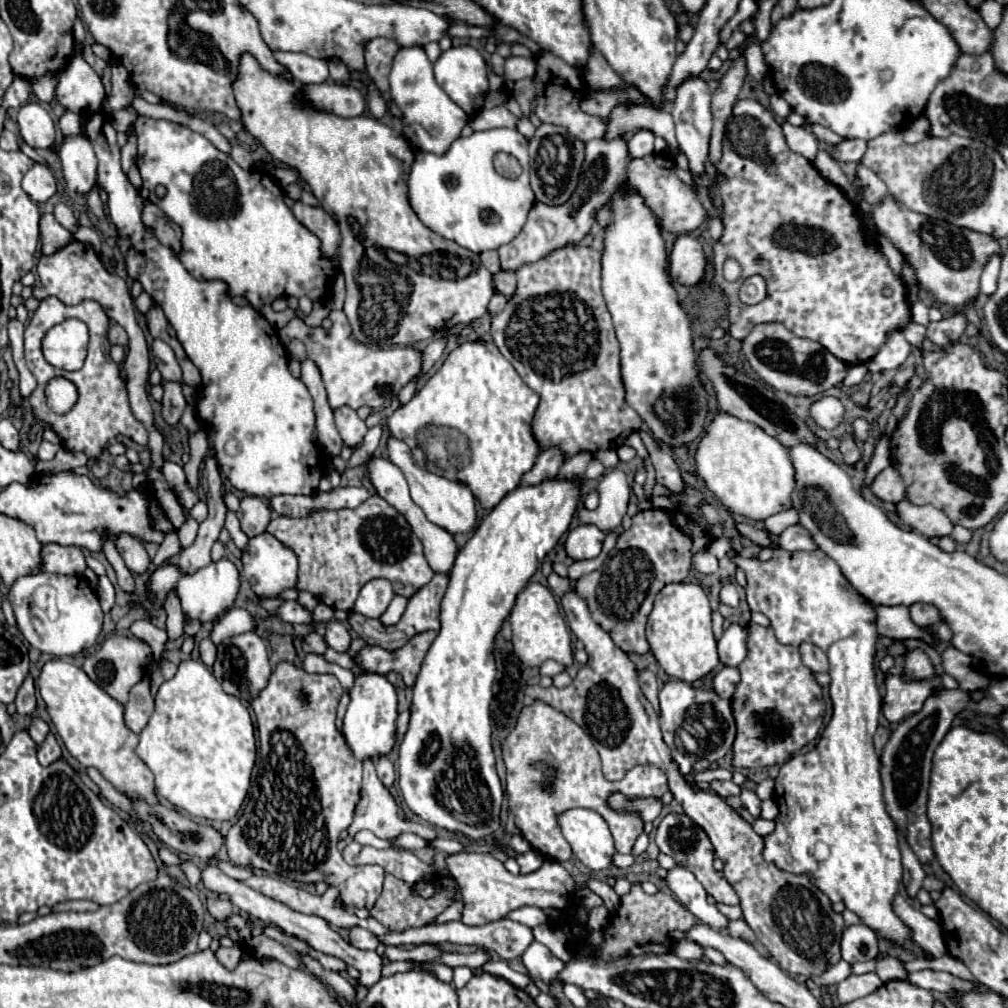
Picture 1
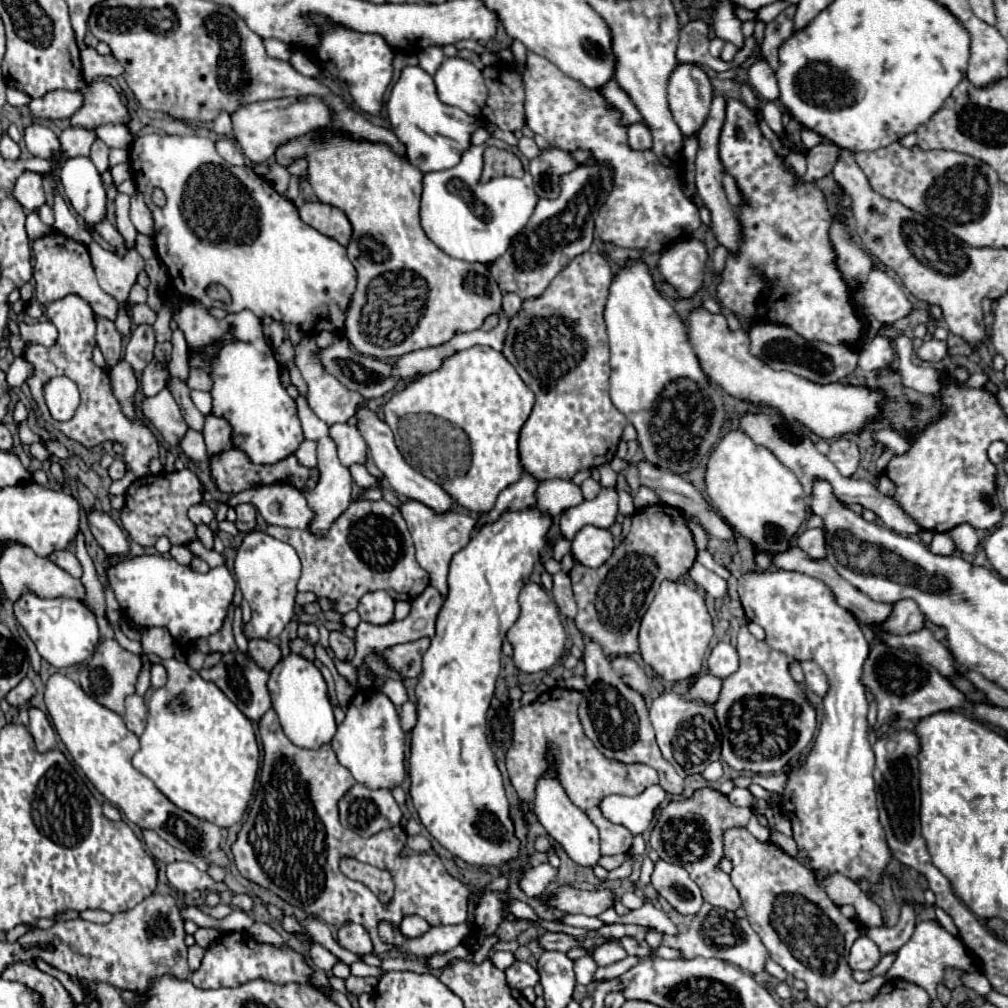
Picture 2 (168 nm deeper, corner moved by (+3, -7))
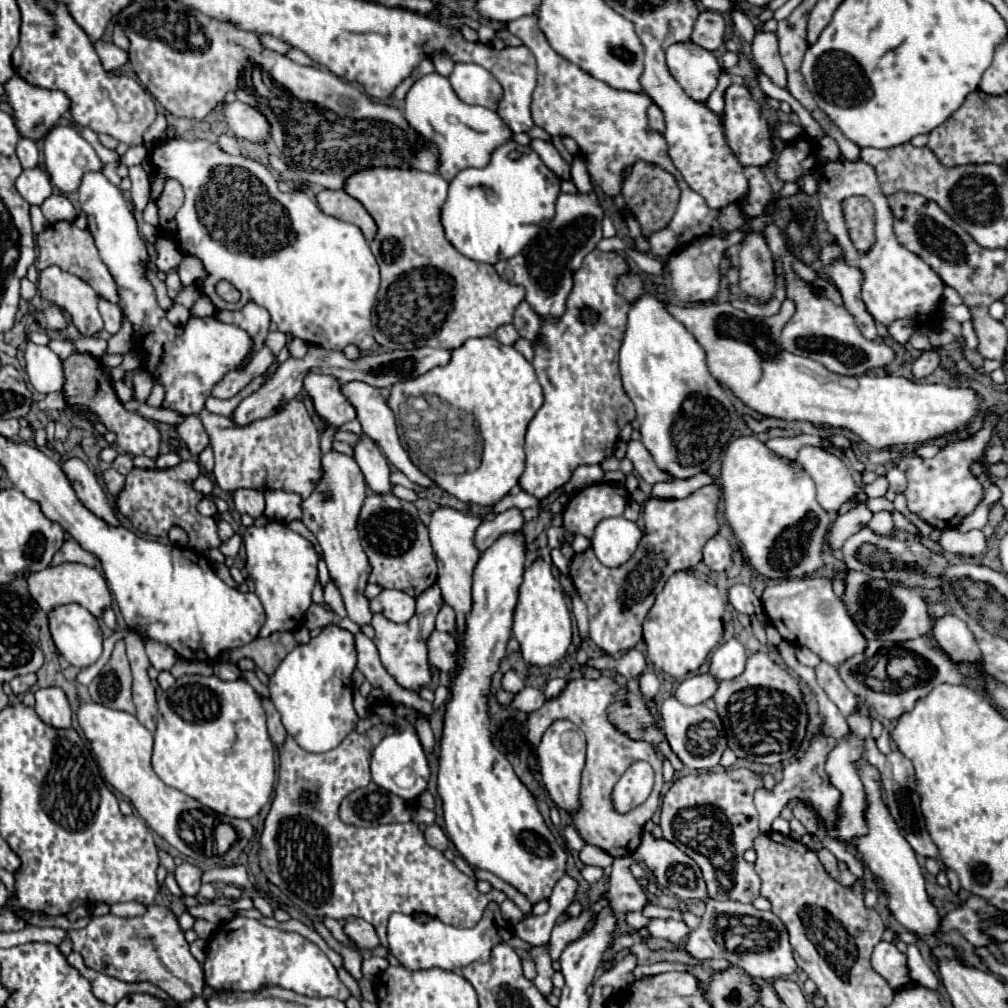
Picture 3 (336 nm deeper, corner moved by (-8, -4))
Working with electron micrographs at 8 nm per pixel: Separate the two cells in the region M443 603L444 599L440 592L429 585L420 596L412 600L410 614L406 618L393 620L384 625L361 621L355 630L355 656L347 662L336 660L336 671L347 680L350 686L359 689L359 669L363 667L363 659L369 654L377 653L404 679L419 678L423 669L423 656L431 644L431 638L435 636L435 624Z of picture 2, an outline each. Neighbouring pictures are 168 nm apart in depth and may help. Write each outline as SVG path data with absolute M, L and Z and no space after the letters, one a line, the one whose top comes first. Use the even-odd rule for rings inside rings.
M429 585L420 596L412 600L410 614L406 618L393 620L393 622L384 625L375 625L361 621L355 630L355 656L347 662L338 662L336 660L336 671L347 680L350 686L354 689L359 689L359 669L363 667L363 659L369 656L369 654L381 654L381 652L387 650L387 648L391 648L391 646L396 646L396 644L413 642L413 640L419 640L424 637L428 637L429 639L434 637L435 624L443 603L444 599L440 595L440 592L436 588L433 588L432 585Z
M428 637L396 644L381 652L383 660L404 679L419 678L423 669L423 656L431 644Z

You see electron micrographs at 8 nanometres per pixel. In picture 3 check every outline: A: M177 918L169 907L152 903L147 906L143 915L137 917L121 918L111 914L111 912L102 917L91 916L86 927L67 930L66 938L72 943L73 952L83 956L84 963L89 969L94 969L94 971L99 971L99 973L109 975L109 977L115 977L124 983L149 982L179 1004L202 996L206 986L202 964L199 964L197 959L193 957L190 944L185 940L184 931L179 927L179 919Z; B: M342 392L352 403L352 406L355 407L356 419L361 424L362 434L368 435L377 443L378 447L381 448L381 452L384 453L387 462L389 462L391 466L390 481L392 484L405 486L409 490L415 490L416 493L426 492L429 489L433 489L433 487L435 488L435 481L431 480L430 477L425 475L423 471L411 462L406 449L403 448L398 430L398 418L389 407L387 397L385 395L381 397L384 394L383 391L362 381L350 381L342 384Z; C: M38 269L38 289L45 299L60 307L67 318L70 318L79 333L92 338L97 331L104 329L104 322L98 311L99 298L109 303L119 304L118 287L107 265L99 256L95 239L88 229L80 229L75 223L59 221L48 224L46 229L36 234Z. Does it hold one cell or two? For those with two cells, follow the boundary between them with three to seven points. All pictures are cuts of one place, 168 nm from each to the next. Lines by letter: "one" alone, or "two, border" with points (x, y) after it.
A: one
B: two, border (391, 468), (397, 468), (412, 482), (428, 489)
C: two, border (39, 271), (49, 266), (56, 266), (84, 280), (99, 297)

